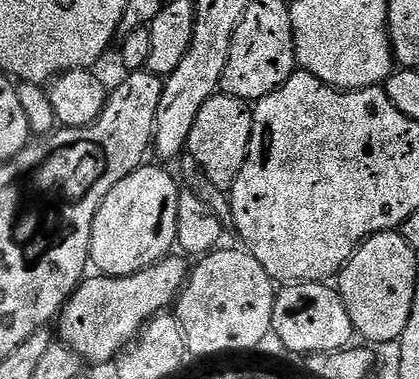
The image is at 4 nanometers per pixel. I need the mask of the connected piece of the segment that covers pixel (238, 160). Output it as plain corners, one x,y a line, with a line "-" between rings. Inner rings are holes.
219,92
207,100
204,108
200,108
196,124
192,124
188,154
194,157
194,162
202,169
203,176
216,189
228,192
240,176
248,156
253,123
254,111
251,103
233,98
231,94

